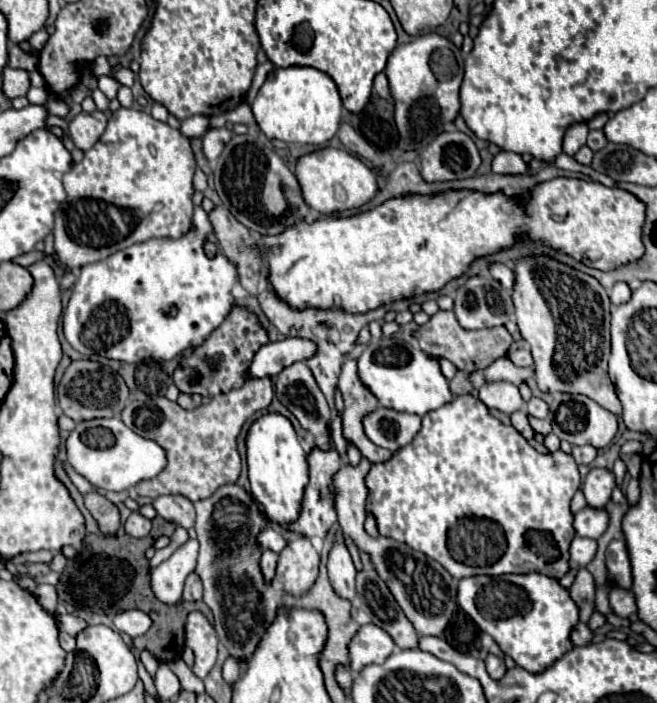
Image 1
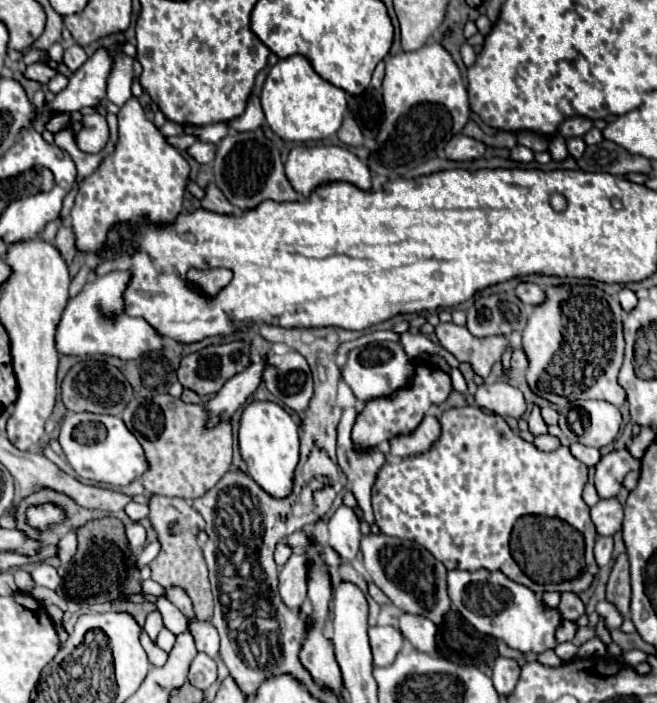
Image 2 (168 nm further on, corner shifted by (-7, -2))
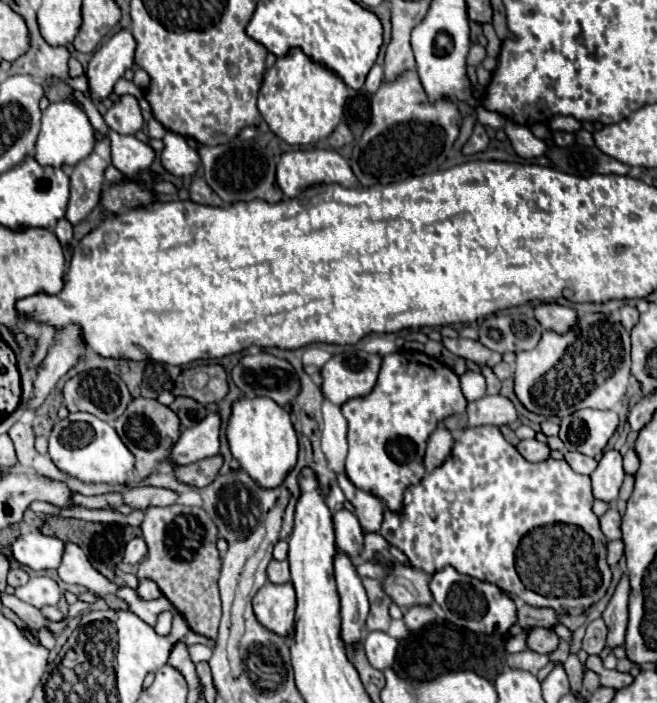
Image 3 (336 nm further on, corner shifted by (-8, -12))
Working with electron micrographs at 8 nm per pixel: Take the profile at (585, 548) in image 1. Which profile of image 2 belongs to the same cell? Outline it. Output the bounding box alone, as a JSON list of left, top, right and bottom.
[593,536,613,566]

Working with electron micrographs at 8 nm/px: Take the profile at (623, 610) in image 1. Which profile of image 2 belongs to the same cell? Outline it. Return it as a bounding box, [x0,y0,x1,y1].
[597,600,623,628]

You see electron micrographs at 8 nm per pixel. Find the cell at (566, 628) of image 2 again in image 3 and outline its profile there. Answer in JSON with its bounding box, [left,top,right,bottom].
[526,628,558,654]

